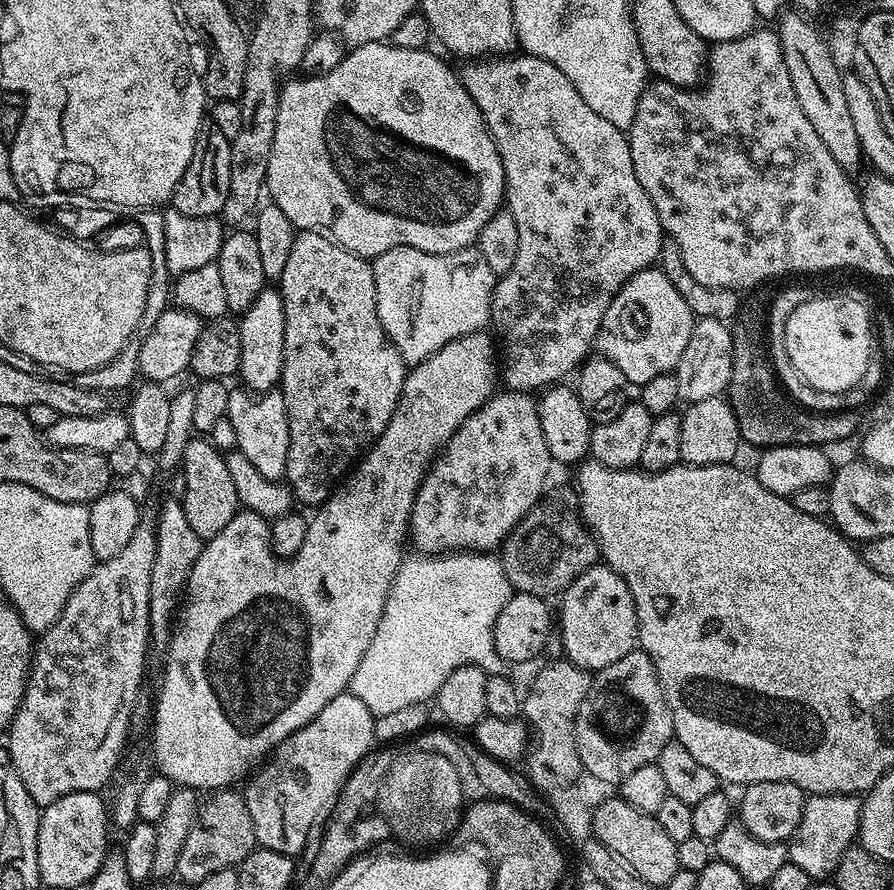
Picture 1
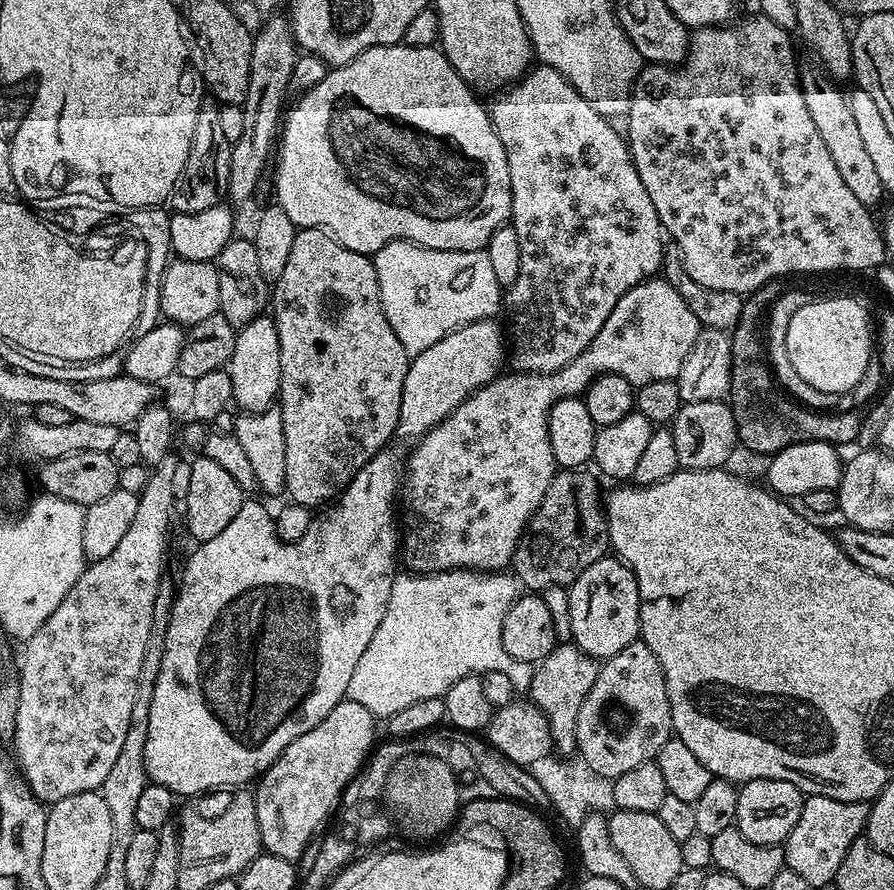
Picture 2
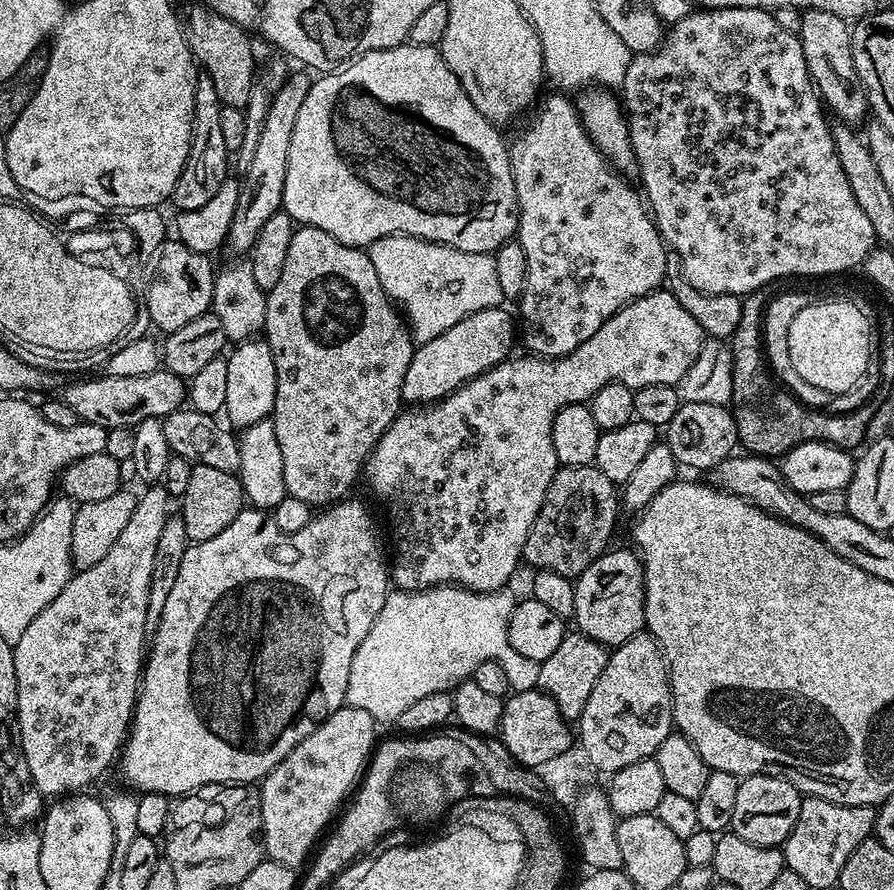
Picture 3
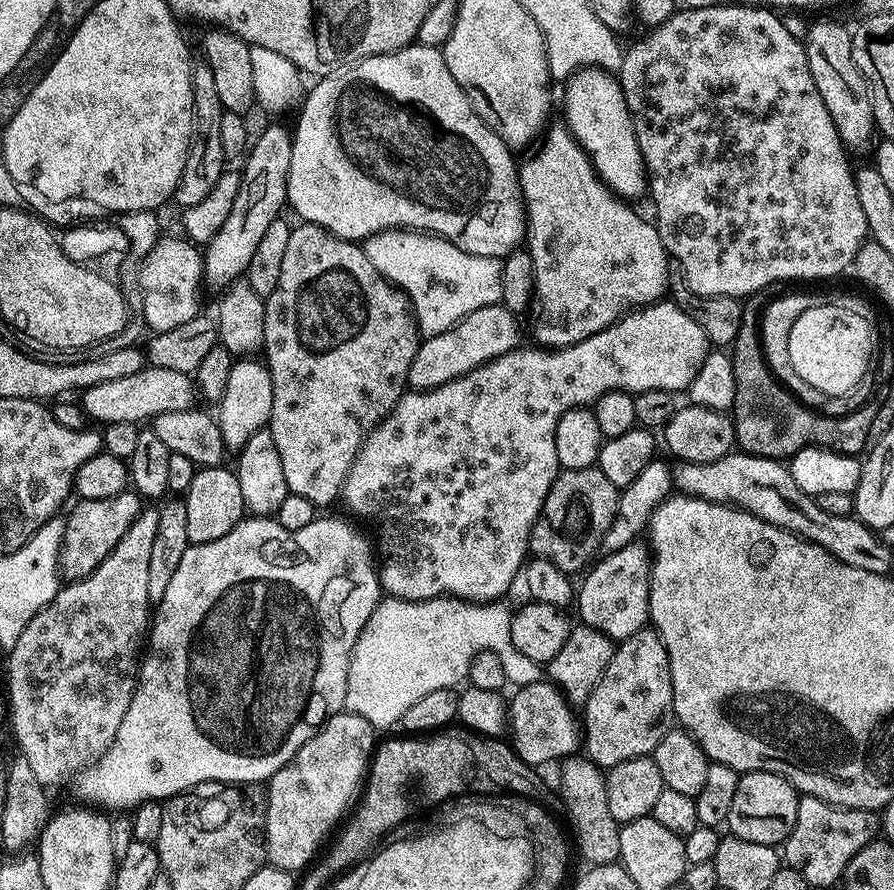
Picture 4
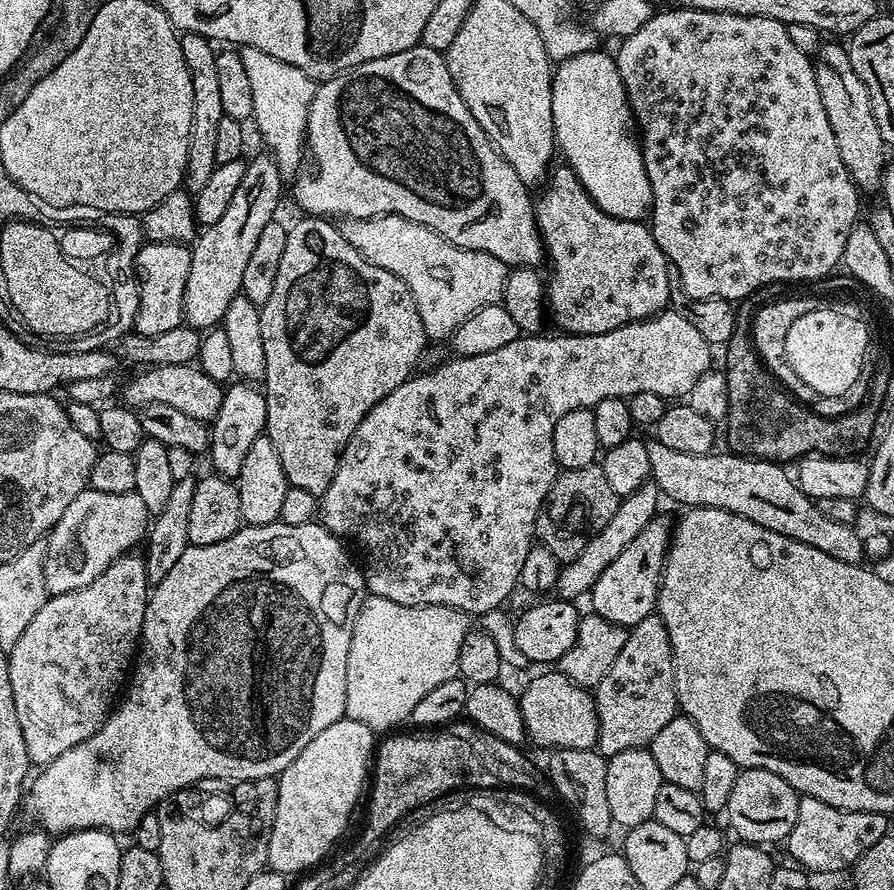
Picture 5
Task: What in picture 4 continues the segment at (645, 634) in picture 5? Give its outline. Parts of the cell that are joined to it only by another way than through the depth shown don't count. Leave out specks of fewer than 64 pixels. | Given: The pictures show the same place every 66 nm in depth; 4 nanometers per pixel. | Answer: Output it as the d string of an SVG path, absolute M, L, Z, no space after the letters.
M640 628L619 641L606 674L602 674L598 686L594 686L590 698L582 705L582 748L587 759L607 770L630 758L651 756L664 735L673 731L673 702L666 646L655 628Z

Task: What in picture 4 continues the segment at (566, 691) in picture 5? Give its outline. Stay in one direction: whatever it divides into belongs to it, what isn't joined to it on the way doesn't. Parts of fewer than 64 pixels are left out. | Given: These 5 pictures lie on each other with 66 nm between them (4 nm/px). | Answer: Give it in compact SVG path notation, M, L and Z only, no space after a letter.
M542 678L538 682L534 682L530 686L519 686L516 692L510 696L510 732L512 728L512 736L510 740L511 748L516 751L526 763L533 766L541 766L540 764L548 764L551 760L555 762L563 761L569 756L577 755L582 748L582 724L572 711L573 705L567 696L556 687L555 684Z

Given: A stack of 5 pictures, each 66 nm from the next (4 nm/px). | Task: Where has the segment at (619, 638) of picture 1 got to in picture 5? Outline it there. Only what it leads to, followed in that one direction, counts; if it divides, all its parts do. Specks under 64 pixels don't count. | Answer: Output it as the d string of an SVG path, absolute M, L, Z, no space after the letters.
M663 518L651 520L646 530L642 530L642 534L638 534L638 538L602 570L602 578L594 582L590 593L591 611L627 629L653 615L657 611L656 599L660 596L660 580L664 577L664 564L668 561L673 535L671 523L668 525Z

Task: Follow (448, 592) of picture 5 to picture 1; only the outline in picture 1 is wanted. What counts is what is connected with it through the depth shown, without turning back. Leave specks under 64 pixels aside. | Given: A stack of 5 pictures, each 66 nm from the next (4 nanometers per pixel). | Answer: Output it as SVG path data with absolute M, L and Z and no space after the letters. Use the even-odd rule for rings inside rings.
M653 266L634 274L634 278L618 290L602 318L595 347L598 352L600 348L599 355L603 359L614 362L618 370L626 374L629 385L639 386L675 369L682 358L682 350L686 350L686 342L690 342L693 323L686 298L674 290L674 282L670 282L659 267ZM500 390L491 396L486 403L474 414L470 414L458 426L458 430L448 439L448 445L443 448L440 455L436 457L434 463L429 467L424 476L424 481L420 484L418 494L414 498L412 507L412 522L410 525L410 540L416 543L415 551L429 556L443 556L450 552L486 552L491 553L499 549L506 537L526 518L526 514L545 495L546 487L544 483L548 480L548 471L554 468L554 461L550 450L546 450L546 438L542 438L542 422L540 421L540 406L535 395L526 392L514 392L511 390Z

